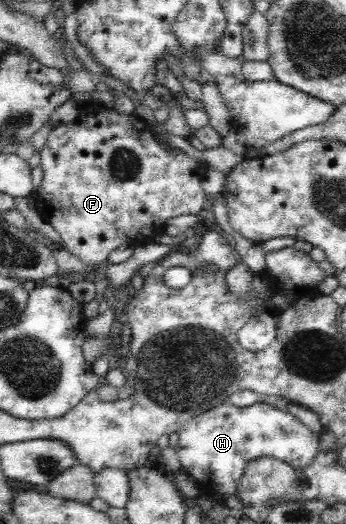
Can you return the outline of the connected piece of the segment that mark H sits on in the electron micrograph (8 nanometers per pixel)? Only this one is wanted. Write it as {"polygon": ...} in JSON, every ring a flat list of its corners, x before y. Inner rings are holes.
{"polygon":[[265,401,242,408,223,403,187,420,177,433,179,439,175,449,178,460,189,475,197,480,202,495,234,495,236,483,247,462,261,456,274,457,293,467,305,467,320,444,320,433,309,430,296,416]]}

